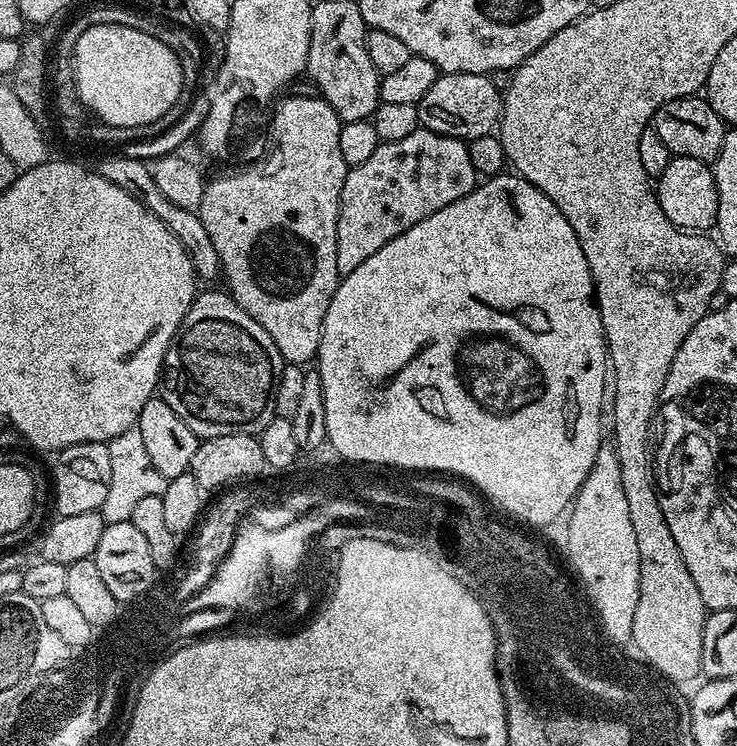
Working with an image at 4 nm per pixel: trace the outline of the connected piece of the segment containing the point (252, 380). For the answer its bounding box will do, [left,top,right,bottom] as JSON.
[158,291,285,438]

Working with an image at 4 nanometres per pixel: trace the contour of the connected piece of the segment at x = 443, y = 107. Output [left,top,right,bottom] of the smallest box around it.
[420,72,502,142]

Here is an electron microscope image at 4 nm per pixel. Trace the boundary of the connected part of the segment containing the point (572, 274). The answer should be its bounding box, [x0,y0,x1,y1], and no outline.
[315,174,610,520]

